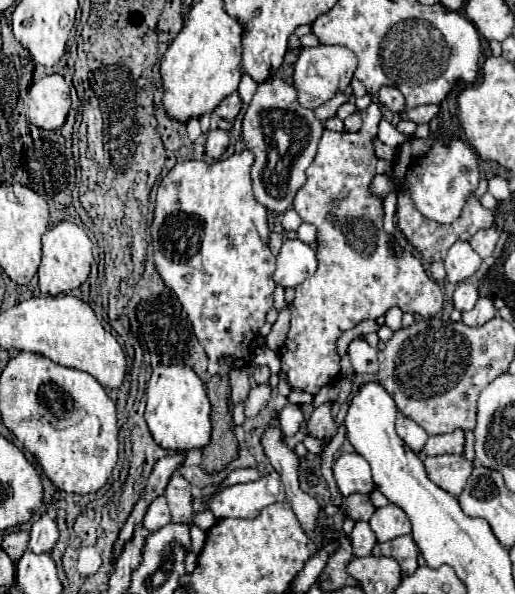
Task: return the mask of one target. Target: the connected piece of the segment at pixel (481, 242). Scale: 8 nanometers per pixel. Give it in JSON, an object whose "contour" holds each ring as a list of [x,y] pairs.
{"contour":[[[487,228],[487,230],[477,232],[477,234],[469,240],[469,244],[471,244],[471,248],[485,260],[485,258],[489,258],[491,252],[495,250],[497,238],[499,238],[497,230],[495,230],[495,228]]]}

